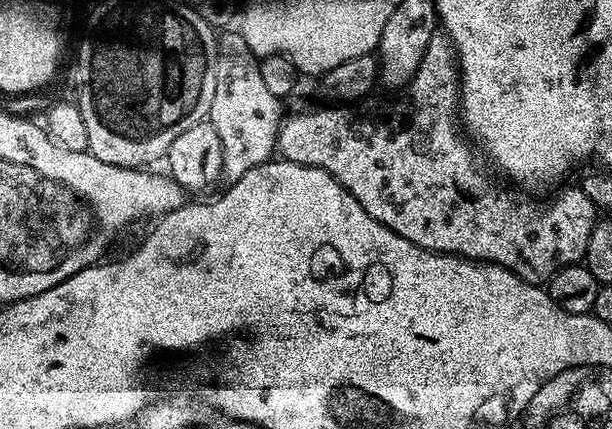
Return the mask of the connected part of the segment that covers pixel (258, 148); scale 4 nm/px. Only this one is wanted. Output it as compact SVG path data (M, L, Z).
M238 32L219 35L216 44L216 83L214 84L214 100L210 104L207 121L211 122L222 140L222 175L229 183L237 182L250 168L260 166L269 161L277 153L276 137L280 131L280 123L286 117L282 98L270 92L262 80L260 61L254 52L250 52L250 44Z

